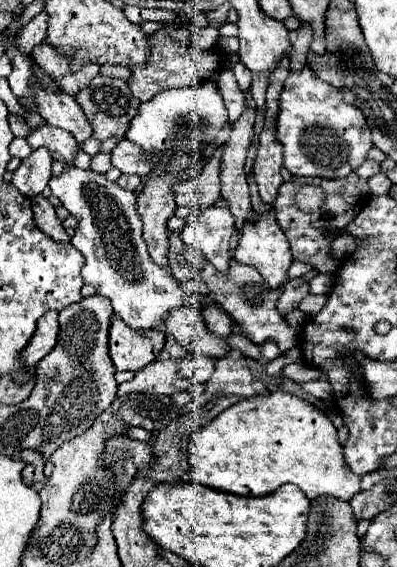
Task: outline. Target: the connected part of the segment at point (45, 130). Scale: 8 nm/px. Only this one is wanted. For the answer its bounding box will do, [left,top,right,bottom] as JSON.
[27,123,77,165]

